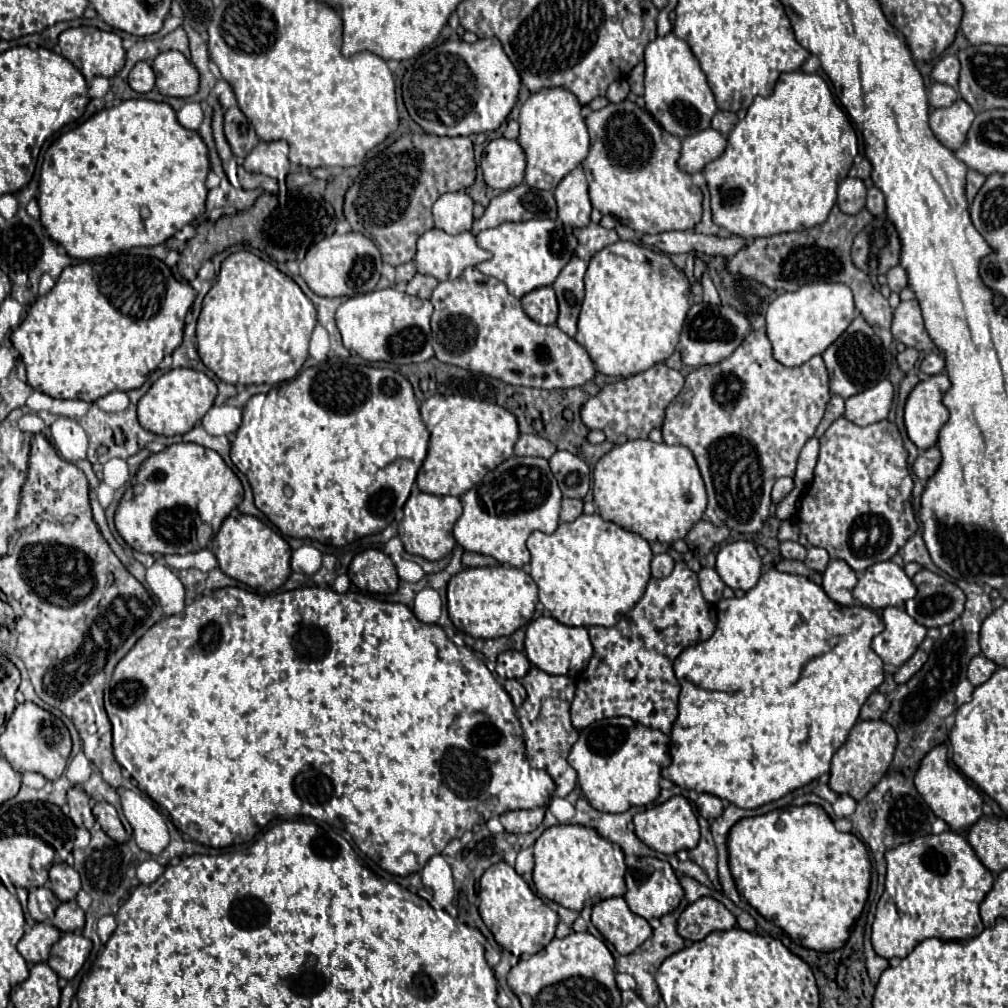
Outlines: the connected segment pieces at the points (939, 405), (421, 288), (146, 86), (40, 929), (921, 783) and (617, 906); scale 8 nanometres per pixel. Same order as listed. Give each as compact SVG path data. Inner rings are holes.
M935 374L921 380L905 402L905 430L911 442L919 448L931 448L937 442L941 426L947 422L949 412L941 398L949 390L951 382L947 374Z
M417 274L407 286L405 286L405 292L407 294L413 294L413 296L419 296L419 298L429 298L433 288L437 286L439 282L433 278L433 276L425 276L425 274Z
M137 62L135 64L135 68L129 72L129 86L139 94L145 94L145 92L153 90L155 74L153 74L153 70L147 62Z
M41 922L19 940L17 950L29 964L47 962L49 950L59 938L61 938L61 932L57 928L53 928L47 922Z
M945 742L937 744L937 748L933 748L925 756L925 760L921 760L915 774L915 788L923 796L927 806L935 812L935 816L943 818L953 830L967 830L983 814L981 794L953 766L949 766L949 750Z
M621 896L595 904L591 922L619 954L631 954L653 934L649 922L633 914Z

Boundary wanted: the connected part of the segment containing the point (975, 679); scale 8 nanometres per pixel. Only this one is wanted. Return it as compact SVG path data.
M975 656L969 664L967 676L969 676L969 682L973 686L981 686L981 684L985 684L985 680L989 680L989 676L993 676L995 670L997 670L995 662L987 660L985 656Z

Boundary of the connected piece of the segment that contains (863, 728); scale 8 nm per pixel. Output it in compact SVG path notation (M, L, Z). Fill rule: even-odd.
M883 720L857 722L849 732L847 742L833 756L829 788L837 794L847 794L847 796L855 798L857 802L863 800L867 796L867 792L885 776L885 772L893 760L895 746L897 746L897 734L887 722L883 722Z

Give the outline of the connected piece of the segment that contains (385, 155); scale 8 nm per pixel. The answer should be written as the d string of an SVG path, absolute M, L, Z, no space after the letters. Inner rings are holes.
M403 134L399 136L393 144L389 144L383 152L375 154L355 182L349 186L345 194L345 204L343 204L343 214L347 222L351 224L353 232L361 232L369 236L381 250L383 262L391 266L405 264L415 258L417 252L417 240L421 234L433 228L433 216L431 216L431 206L435 200L445 194L445 192L457 192L465 190L475 182L477 176L477 164L475 164L475 152L473 152L473 142L467 136L433 136L433 134Z

